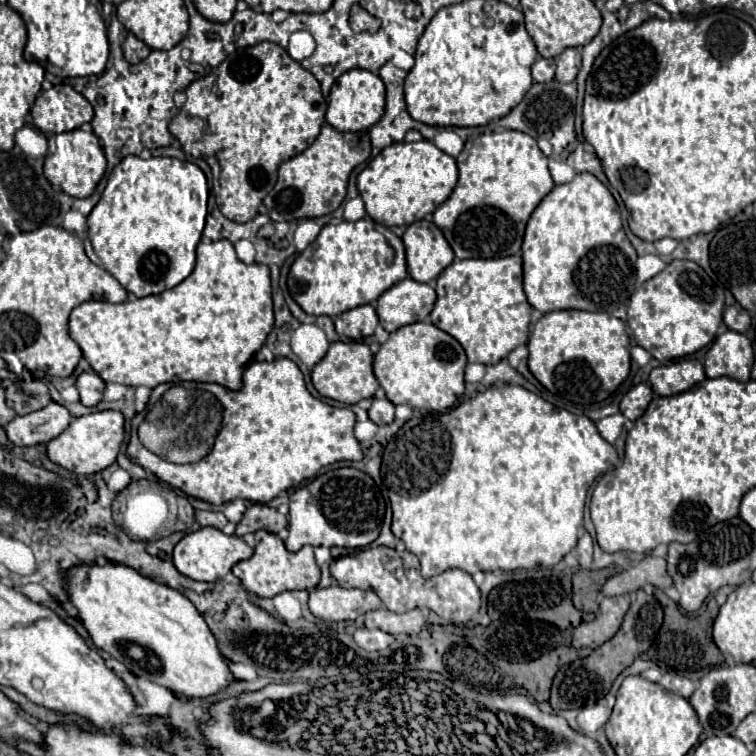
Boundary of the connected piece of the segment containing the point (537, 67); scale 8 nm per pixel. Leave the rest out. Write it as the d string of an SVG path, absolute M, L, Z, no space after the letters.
M538 58L532 64L532 78L534 82L550 82L556 72L556 62L552 58Z

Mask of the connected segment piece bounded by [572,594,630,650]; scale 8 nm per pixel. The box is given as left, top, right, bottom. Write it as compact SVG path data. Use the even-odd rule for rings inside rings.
M628 594L614 596L614 598L602 598L598 616L592 622L582 622L574 630L572 646L574 648L590 646L594 650L600 644L604 644L606 640L610 640L618 632L622 618L628 612L628 608L630 608L630 596Z

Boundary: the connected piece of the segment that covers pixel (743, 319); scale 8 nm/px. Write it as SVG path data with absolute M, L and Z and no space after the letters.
M736 302L736 304L732 304L732 306L726 308L726 312L724 312L724 324L730 330L746 332L748 326L750 326L750 314Z

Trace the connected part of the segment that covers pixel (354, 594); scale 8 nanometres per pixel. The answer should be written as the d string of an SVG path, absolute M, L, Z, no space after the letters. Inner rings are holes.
M342 586L314 588L309 593L308 608L316 618L328 622L356 620L358 616L382 608L382 600L372 590L348 590Z

